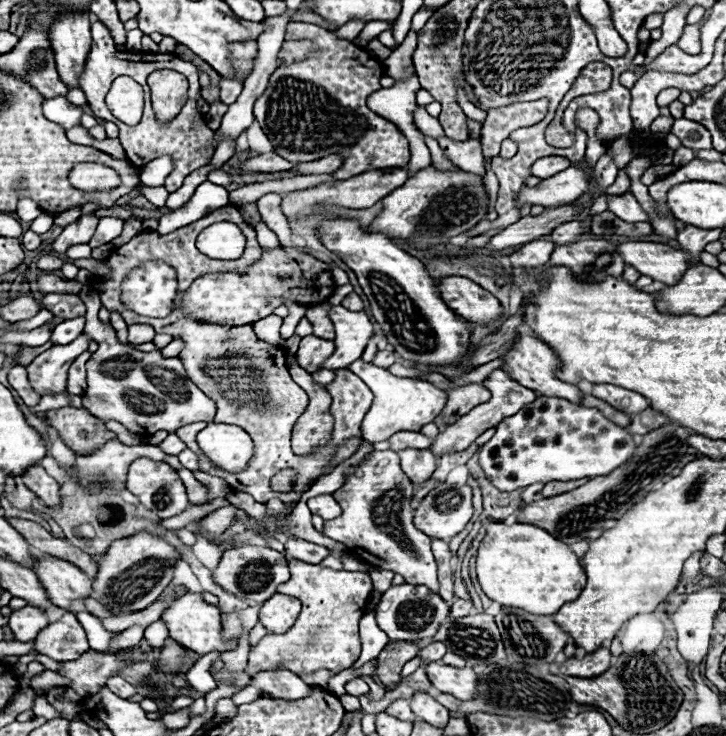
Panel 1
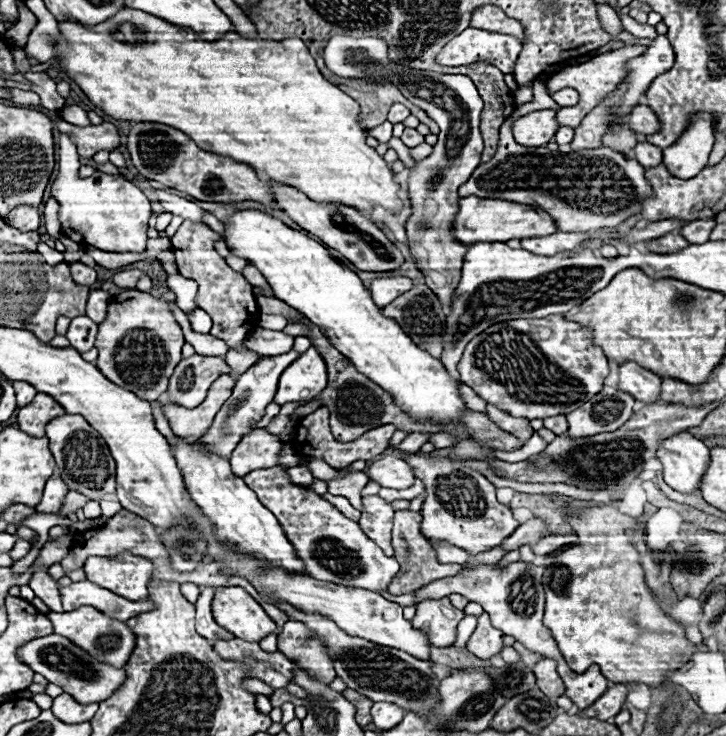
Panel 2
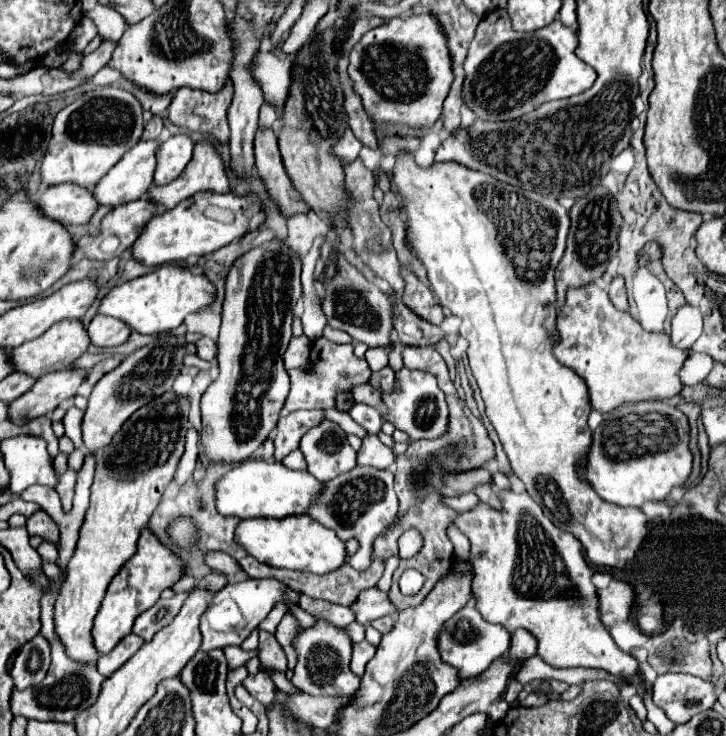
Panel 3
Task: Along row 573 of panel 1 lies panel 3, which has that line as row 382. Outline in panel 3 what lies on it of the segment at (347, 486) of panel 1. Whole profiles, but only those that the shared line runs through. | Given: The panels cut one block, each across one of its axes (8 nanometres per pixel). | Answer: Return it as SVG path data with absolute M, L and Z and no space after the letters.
M402 368L396 372L394 388L390 394L382 394L382 402L386 404L388 412L382 416L386 422L394 424L398 430L406 432L410 440L420 438L434 438L446 432L446 420L448 420L448 406L442 396L442 390L436 384L436 378L422 370L406 370Z

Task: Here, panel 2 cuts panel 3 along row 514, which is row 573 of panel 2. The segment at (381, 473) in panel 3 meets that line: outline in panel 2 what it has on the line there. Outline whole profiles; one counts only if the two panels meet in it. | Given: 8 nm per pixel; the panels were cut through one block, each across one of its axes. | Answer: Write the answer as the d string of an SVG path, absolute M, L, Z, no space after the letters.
M252 470L244 476L244 482L258 494L260 502L278 518L288 540L294 544L296 554L304 560L312 578L334 582L340 586L386 590L400 564L396 558L386 556L358 526L358 522L342 516L330 502L314 494L308 488L296 486L286 480L284 470Z

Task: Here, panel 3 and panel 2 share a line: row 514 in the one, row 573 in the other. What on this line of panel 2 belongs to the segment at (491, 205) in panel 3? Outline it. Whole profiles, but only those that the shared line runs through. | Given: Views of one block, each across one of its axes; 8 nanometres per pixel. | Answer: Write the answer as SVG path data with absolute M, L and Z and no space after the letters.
M566 502L563 507L580 544L560 552L556 564L550 564L544 574L544 626L552 630L566 664L574 672L584 672L590 664L598 664L610 682L664 686L674 670L690 662L694 652L710 648L692 644L684 636L682 624L666 616L648 590L638 550L626 534L626 530L642 532L644 520L622 514L616 502L586 508Z

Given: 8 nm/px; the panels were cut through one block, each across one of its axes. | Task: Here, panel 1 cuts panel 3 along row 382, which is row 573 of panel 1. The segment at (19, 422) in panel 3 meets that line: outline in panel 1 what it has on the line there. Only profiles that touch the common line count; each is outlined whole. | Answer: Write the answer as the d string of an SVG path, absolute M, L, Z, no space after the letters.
M36 558L34 572L46 590L50 602L68 610L74 598L86 598L92 594L92 582L74 564L60 558Z

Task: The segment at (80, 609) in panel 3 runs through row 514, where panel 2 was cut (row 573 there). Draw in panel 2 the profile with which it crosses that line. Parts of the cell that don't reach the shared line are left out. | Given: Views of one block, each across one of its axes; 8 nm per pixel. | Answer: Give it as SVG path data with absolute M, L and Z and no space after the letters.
M122 552L116 556L90 556L84 564L86 578L126 600L146 600L152 562Z

